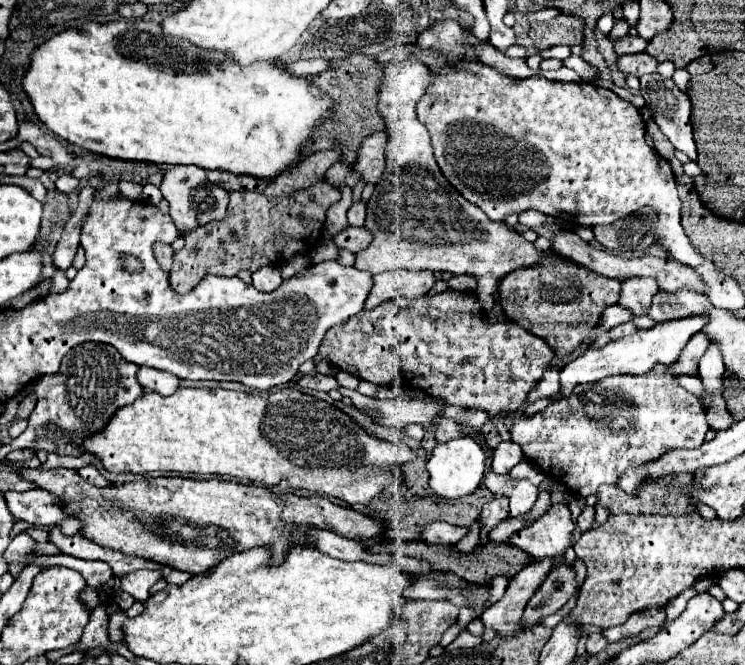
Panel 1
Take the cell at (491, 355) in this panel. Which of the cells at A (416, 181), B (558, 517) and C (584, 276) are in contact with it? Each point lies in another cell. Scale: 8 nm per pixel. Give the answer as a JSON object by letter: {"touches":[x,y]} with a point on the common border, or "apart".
{"A":{"touches":[480,302]},"B":"apart","C":{"touches":[536,335]}}

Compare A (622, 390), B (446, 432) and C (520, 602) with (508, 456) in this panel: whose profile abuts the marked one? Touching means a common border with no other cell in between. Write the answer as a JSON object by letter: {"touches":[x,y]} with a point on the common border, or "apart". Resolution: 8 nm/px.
{"A":{"touches":[519,445]},"B":"apart","C":"apart"}

